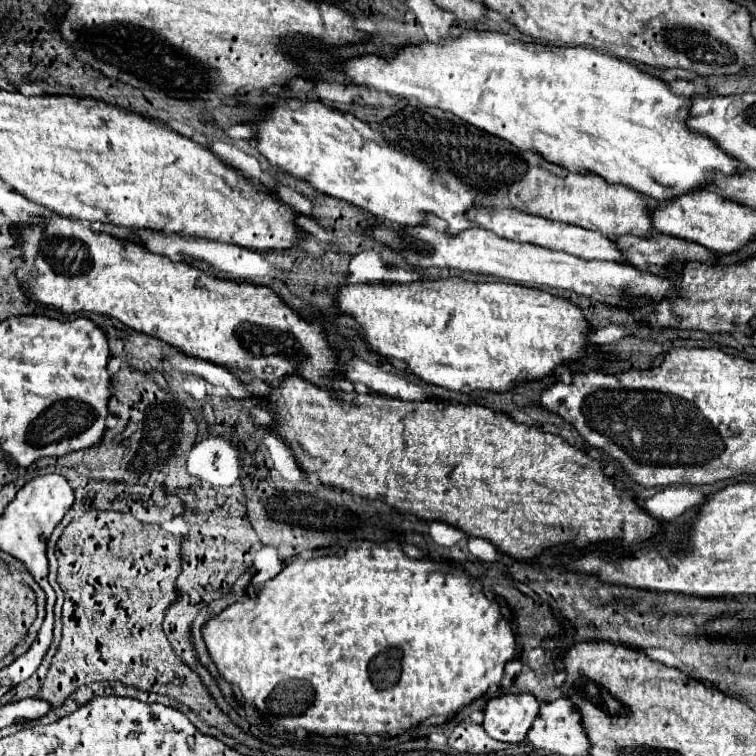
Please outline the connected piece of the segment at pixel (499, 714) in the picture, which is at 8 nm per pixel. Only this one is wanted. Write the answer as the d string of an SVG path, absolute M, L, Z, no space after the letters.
M529 693L499 695L485 707L483 729L497 741L519 743L525 739L537 713L539 701Z

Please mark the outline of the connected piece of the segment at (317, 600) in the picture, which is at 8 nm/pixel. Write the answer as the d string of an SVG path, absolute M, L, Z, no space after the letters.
M369 539L351 541L345 547L343 555L329 555L317 559L293 559L277 577L267 581L259 593L249 601L239 601L217 617L213 617L205 629L203 637L209 649L211 659L215 661L219 673L235 687L241 689L243 699L253 703L265 721L271 725L281 725L287 731L295 731L303 727L305 731L319 735L337 735L337 733L387 733L397 735L431 715L455 715L459 707L469 705L473 699L485 695L491 685L499 685L503 677L503 667L517 655L517 641L511 621L505 619L499 611L499 603L495 599L487 599L483 589L475 587L475 583L457 569L457 579L449 579L445 569L439 569L431 559L411 559L403 553L397 541L389 543L371 543Z

